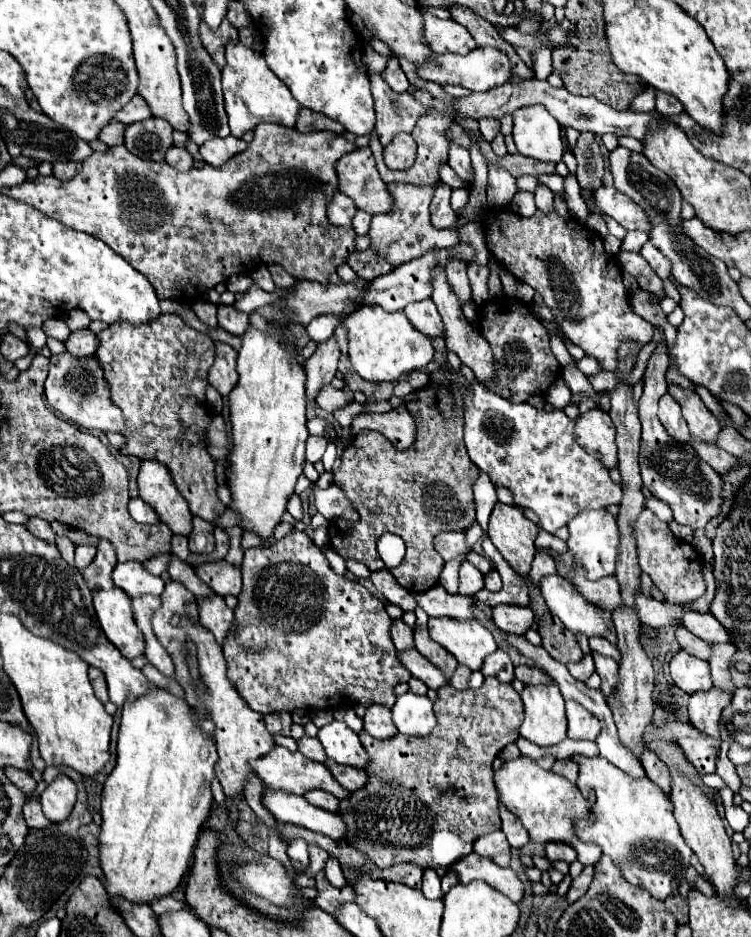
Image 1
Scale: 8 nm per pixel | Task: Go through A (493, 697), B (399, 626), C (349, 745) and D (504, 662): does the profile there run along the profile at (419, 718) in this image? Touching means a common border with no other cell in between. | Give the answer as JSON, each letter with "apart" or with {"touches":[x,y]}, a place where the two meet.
{"A":{"touches":[423,735]},"B":"apart","C":"apart","D":"apart"}

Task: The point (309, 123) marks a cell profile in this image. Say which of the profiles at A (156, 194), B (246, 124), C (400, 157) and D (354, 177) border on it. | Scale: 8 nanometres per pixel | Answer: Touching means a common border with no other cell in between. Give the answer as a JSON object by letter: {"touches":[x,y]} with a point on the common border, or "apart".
{"A":{"touches":[318,130]},"B":{"touches":[297,117]},"C":"apart","D":"apart"}

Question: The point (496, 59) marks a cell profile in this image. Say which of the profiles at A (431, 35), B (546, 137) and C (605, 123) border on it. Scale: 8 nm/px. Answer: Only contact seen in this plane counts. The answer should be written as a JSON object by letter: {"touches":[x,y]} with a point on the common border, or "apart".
{"A":{"touches":[453,52]},"B":"apart","C":{"touches":[491,89]}}

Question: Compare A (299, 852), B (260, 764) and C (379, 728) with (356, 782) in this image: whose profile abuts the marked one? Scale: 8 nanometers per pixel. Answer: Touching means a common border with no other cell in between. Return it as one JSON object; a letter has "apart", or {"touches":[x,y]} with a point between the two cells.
{"A":"apart","B":{"touches":[334,778]},"C":"apart"}

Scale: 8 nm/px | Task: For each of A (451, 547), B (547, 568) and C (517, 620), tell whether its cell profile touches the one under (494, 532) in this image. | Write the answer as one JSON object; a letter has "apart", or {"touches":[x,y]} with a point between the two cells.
{"A":"apart","B":{"touches":[532,563]},"C":"apart"}

